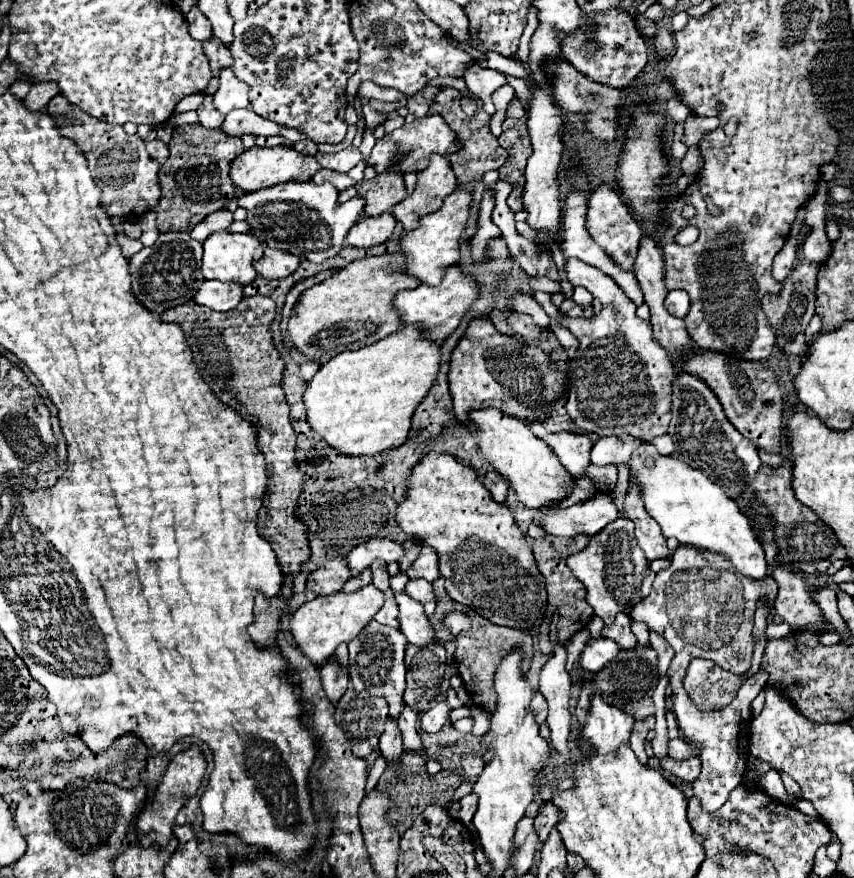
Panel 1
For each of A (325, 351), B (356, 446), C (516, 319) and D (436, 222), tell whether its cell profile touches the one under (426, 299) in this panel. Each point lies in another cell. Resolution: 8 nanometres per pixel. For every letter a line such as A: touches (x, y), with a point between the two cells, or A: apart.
A: touches (396, 307)
B: touches (424, 331)
C: apart
D: touches (443, 277)

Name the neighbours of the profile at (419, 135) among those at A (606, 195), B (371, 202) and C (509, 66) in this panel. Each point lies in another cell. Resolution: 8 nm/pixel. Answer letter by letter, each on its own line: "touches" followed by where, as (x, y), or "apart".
A: apart
B: touches (394, 169)
C: apart

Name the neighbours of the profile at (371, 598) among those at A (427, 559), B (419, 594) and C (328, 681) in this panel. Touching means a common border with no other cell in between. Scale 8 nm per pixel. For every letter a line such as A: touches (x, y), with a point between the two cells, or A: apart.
A: apart
B: apart
C: touches (325, 661)

